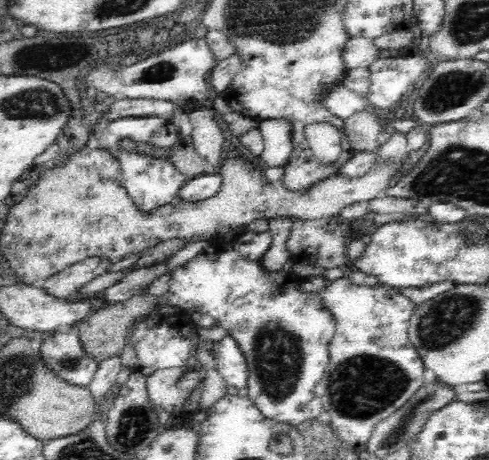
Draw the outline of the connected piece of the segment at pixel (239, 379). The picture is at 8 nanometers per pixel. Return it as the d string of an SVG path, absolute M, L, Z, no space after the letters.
M226 336L214 342L211 356L215 358L215 370L228 386L235 387L237 390L247 386L249 379L247 362L233 339Z

